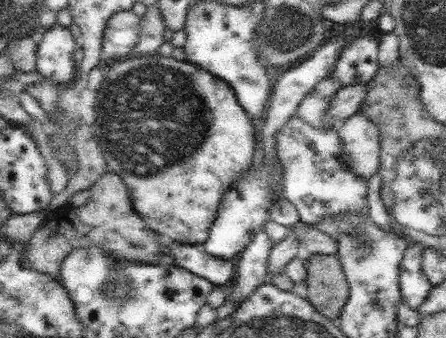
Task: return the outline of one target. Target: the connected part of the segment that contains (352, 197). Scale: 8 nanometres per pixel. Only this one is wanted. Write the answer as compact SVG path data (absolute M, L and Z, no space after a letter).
M295 114L285 128L275 134L277 140L277 156L283 167L283 197L297 208L300 221L304 224L316 225L325 218L336 218L347 210L365 210L368 204L368 184L358 176L346 162L342 160L342 140L334 128L316 129Z

